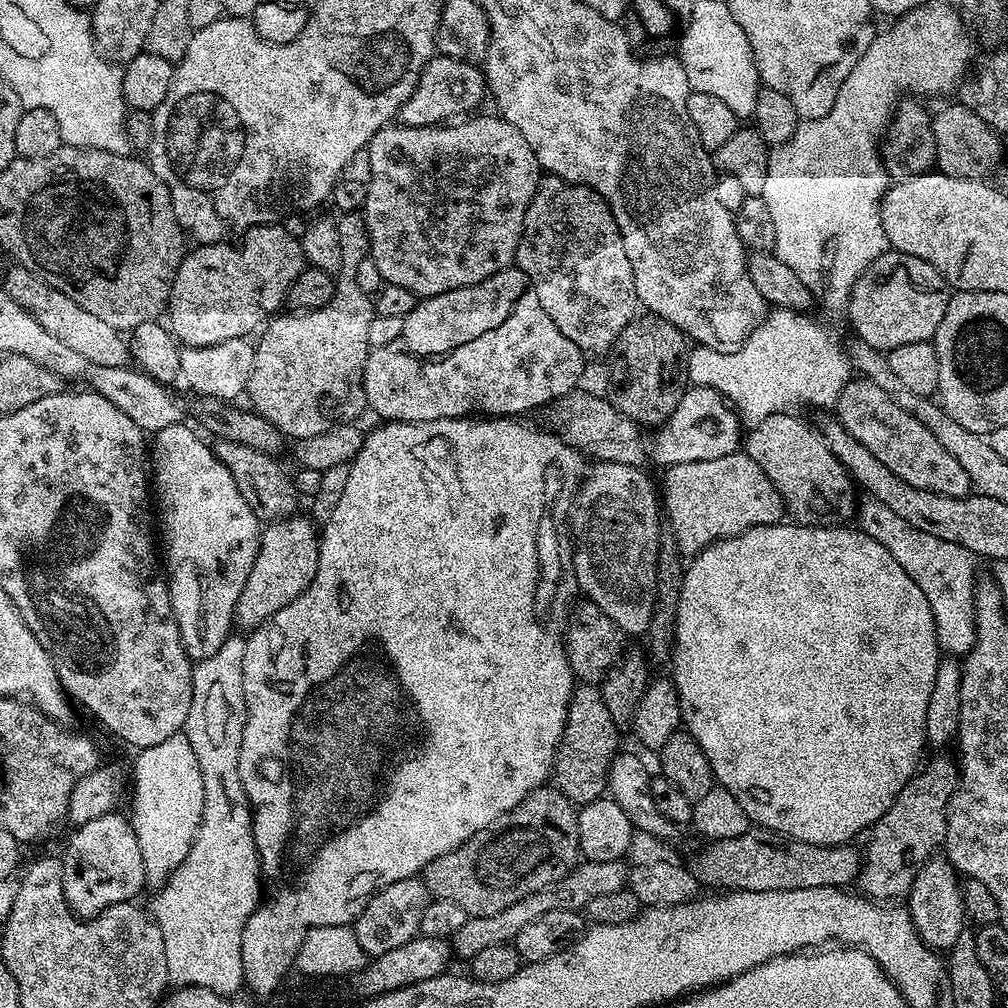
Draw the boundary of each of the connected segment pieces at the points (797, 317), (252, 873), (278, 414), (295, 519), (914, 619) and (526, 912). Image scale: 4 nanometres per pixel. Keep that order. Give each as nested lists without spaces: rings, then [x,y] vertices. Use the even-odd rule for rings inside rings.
[[[788,310],[783,316],[784,320],[765,319],[734,354],[721,356],[709,352],[707,348],[696,346],[686,357],[689,381],[693,385],[713,388],[715,392],[719,392],[736,409],[745,425],[751,426],[762,422],[775,412],[792,412],[799,404],[813,404],[816,408],[824,408],[827,404],[828,407],[835,405],[844,385],[850,379],[848,354],[842,340],[840,344],[840,336],[834,329],[811,320],[808,314]]]
[[[236,634],[229,635],[228,639],[218,650],[216,656],[211,656],[199,661],[192,669],[192,701],[190,702],[190,714],[186,718],[183,726],[183,733],[187,736],[190,746],[194,746],[194,755],[198,758],[198,770],[202,770],[202,782],[204,783],[204,813],[202,822],[194,834],[194,842],[186,854],[183,862],[169,874],[168,880],[159,885],[156,897],[152,900],[150,915],[156,921],[158,930],[162,930],[162,942],[166,945],[166,970],[168,971],[168,983],[176,988],[205,988],[219,996],[229,998],[235,997],[239,988],[245,987],[244,967],[242,966],[242,934],[250,914],[262,903],[260,896],[260,884],[262,888],[262,873],[260,870],[260,859],[254,846],[254,836],[252,834],[252,806],[248,803],[248,795],[240,781],[240,771],[238,770],[238,758],[242,750],[242,730],[246,722],[246,698],[244,697],[244,679],[242,678],[242,658],[244,657],[244,640],[236,637]]]
[[[346,212],[337,217],[336,229],[338,230],[338,238],[341,245],[341,263],[338,275],[335,277],[336,289],[334,290],[334,298],[330,298],[330,302],[326,306],[318,306],[309,312],[289,311],[289,316],[285,314],[276,314],[271,317],[263,325],[262,331],[259,333],[260,340],[255,341],[256,353],[254,354],[254,370],[250,374],[250,382],[246,393],[246,400],[249,400],[251,407],[262,418],[266,418],[273,424],[277,430],[285,437],[292,436],[293,441],[305,440],[314,434],[322,434],[326,430],[330,430],[339,424],[351,424],[359,421],[359,416],[366,412],[364,402],[364,367],[366,366],[366,358],[370,351],[368,347],[368,339],[370,338],[370,322],[374,315],[374,300],[369,293],[362,290],[362,286],[358,286],[357,268],[360,262],[367,259],[371,248],[369,246],[368,228],[365,226],[365,220],[361,213]]]
[[[301,514],[285,516],[283,520],[271,521],[260,533],[258,554],[254,566],[250,566],[250,578],[238,594],[234,624],[237,629],[251,630],[264,624],[282,606],[290,606],[310,586],[318,568],[320,538],[318,528]]]
[[[795,522],[763,524],[754,526],[737,536],[716,540],[710,546],[703,548],[697,556],[691,557],[684,569],[684,581],[678,598],[676,647],[670,661],[670,669],[672,668],[670,679],[675,684],[680,699],[680,719],[683,727],[694,738],[694,742],[698,742],[698,746],[702,746],[702,754],[706,754],[706,762],[712,764],[715,783],[719,787],[730,790],[730,794],[734,794],[734,798],[738,798],[738,806],[742,806],[742,810],[746,810],[748,819],[753,825],[769,828],[771,832],[776,832],[779,836],[789,836],[811,844],[847,844],[855,841],[854,838],[859,832],[867,833],[882,818],[886,810],[890,809],[891,803],[894,802],[899,791],[906,786],[908,780],[915,776],[918,765],[921,763],[920,755],[923,754],[924,748],[926,749],[924,735],[926,706],[929,705],[935,671],[942,659],[940,642],[936,639],[934,614],[930,614],[930,602],[926,602],[926,594],[922,594],[922,590],[918,590],[918,582],[914,582],[914,578],[910,578],[910,574],[906,574],[906,570],[902,570],[902,566],[898,566],[894,554],[890,554],[890,550],[886,550],[886,546],[882,546],[882,542],[874,542],[874,538],[870,538],[865,532],[861,532],[855,527],[852,527],[853,529],[848,527],[852,526],[805,526]]]
[[[590,860],[577,863],[572,872],[566,874],[566,878],[522,898],[522,902],[514,902],[514,906],[510,906],[498,914],[474,916],[468,919],[466,926],[462,926],[462,930],[458,930],[450,937],[453,953],[457,957],[470,958],[486,946],[511,944],[515,941],[518,930],[522,930],[530,922],[534,922],[534,918],[542,918],[542,914],[550,914],[550,910],[570,910],[571,912],[584,910],[587,909],[590,902],[594,902],[594,898],[598,898],[601,894],[625,891],[629,869],[624,866],[626,866],[624,860],[615,860],[614,862]]]

